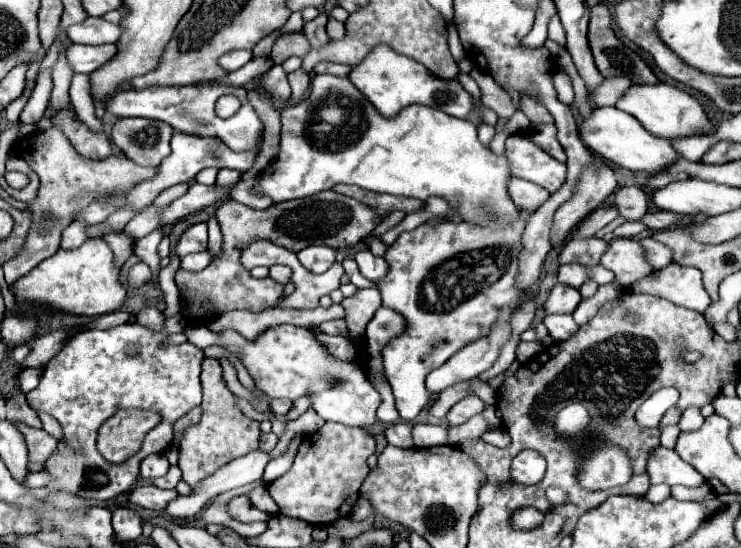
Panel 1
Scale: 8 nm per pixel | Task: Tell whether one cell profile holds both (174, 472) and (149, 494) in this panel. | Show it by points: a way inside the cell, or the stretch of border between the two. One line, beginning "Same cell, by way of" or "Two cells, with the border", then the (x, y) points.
Two cells, with the border (150, 482), (152, 484), (155, 484), (157, 487), (166, 490), (176, 489)

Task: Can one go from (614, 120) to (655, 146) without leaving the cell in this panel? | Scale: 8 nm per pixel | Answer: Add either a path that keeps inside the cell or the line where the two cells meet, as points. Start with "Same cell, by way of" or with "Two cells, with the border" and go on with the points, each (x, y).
Same cell, by way of (618, 138)

